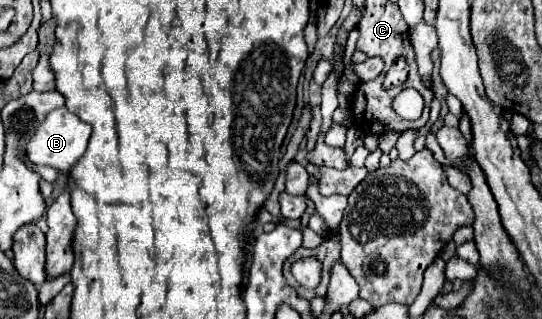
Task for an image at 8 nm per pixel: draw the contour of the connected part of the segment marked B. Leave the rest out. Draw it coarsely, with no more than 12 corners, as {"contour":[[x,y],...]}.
{"contour":[[52,110],[28,142],[34,164],[68,174],[92,128]]}

